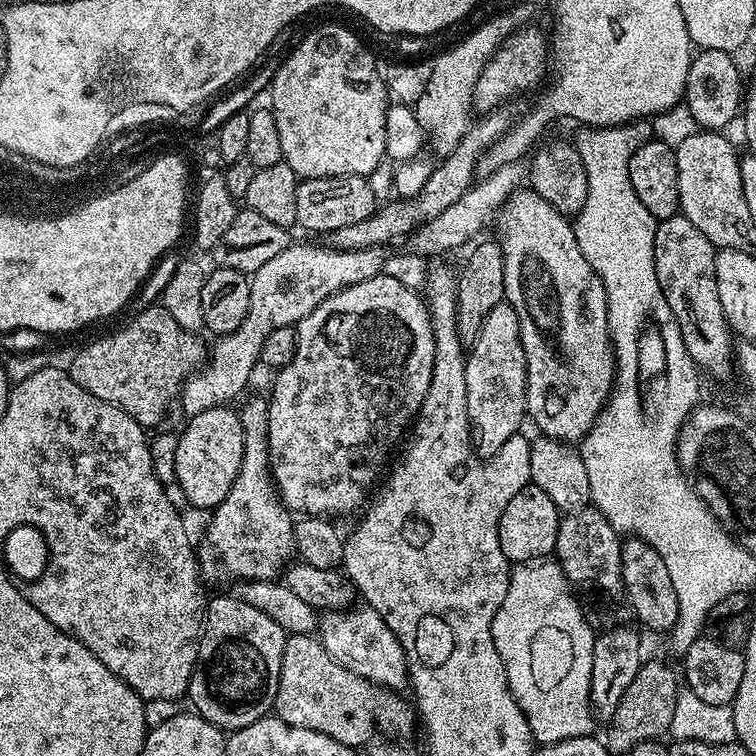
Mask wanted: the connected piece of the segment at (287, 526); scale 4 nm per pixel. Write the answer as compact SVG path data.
M252 396L244 405L239 405L242 422L242 466L238 466L238 478L234 478L234 486L230 486L230 494L216 508L211 509L208 529L204 532L204 545L198 548L198 563L203 575L217 576L224 580L229 576L232 582L246 580L276 580L283 573L286 565L294 556L293 513L280 501L276 493L276 485L272 483L272 471L268 465L268 396Z

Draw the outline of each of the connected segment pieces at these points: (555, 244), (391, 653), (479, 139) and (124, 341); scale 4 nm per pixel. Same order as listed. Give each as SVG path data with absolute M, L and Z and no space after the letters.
M524 186L513 192L512 197L503 204L494 221L495 235L502 246L504 265L506 266L506 286L504 295L510 306L520 319L520 337L522 338L522 350L526 350L526 406L527 415L540 427L539 431L545 436L553 436L555 440L565 442L580 442L588 435L588 431L594 427L596 419L600 417L600 411L612 395L612 385L616 383L616 354L612 351L612 335L608 332L608 292L604 289L603 275L593 268L590 262L586 262L586 254L578 250L578 238L573 221L564 216L546 198L542 198L531 187Z
M352 606L347 610L328 610L319 617L318 639L321 646L346 670L354 670L362 678L372 680L381 688L400 690L408 678L408 661L398 638L382 622L378 610L367 606Z
M504 110L489 112L481 115L479 119L471 125L468 133L458 142L454 152L441 159L433 167L430 178L426 178L426 186L422 186L422 190L416 196L392 198L385 208L384 205L377 207L376 212L370 218L362 222L354 222L354 226L342 226L342 230L327 233L327 243L339 252L380 248L390 243L391 240L398 239L399 236L411 237L416 229L438 218L438 214L442 214L442 210L447 210L453 202L458 202L458 198L462 198L462 194L466 194L477 179L476 167L483 158L484 152L494 146L510 129L510 121L508 122L508 116Z
M163 306L144 308L113 336L100 336L97 340L90 341L81 352L74 353L72 361L66 364L66 371L74 378L74 382L78 382L78 386L82 386L82 390L90 390L94 398L102 398L118 406L126 414L130 414L134 422L138 422L146 430L152 430L179 397L184 381L205 363L206 344L204 348L200 338L197 333L187 332L185 328L178 326L178 322L170 318Z

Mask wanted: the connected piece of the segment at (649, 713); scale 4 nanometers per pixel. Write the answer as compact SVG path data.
M660 660L641 663L638 674L634 674L634 682L626 686L626 694L622 694L622 702L618 702L618 710L614 710L612 719L607 725L606 743L613 754L631 753L634 746L647 740L658 740L670 733L670 721L674 719L674 702L678 702L678 694L682 688L681 681Z

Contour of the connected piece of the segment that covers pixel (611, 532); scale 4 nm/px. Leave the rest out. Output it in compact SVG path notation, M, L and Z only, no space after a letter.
M589 506L578 512L569 512L561 519L554 559L569 584L588 584L584 586L605 594L613 594L612 592L621 591L624 583L621 543L621 533L616 532L614 526L610 526L610 522L599 509Z

